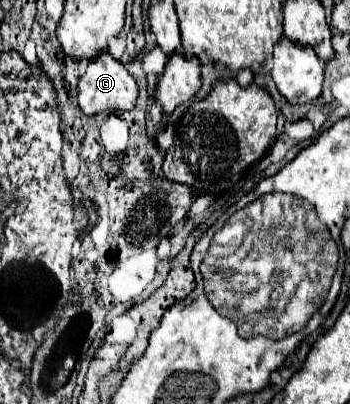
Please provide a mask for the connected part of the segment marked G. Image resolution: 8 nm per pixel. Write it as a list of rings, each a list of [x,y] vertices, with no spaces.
[[[101,52],[97,60],[89,64],[85,74],[79,80],[79,106],[85,116],[95,116],[101,112],[115,112],[115,110],[133,110],[137,100],[137,84],[131,74],[125,70],[123,64],[111,58],[109,52]]]

